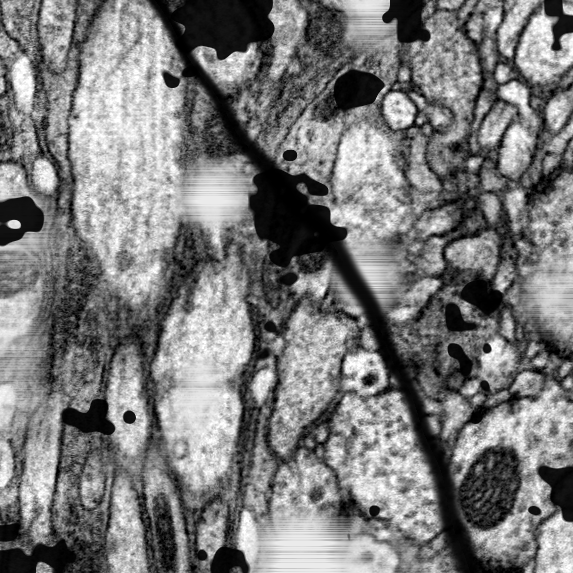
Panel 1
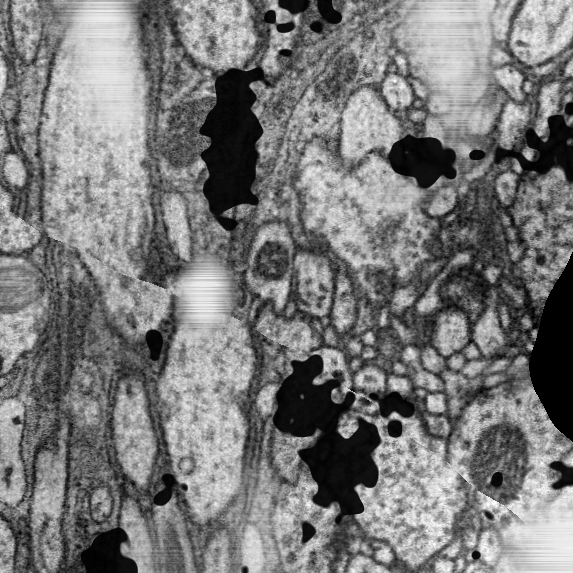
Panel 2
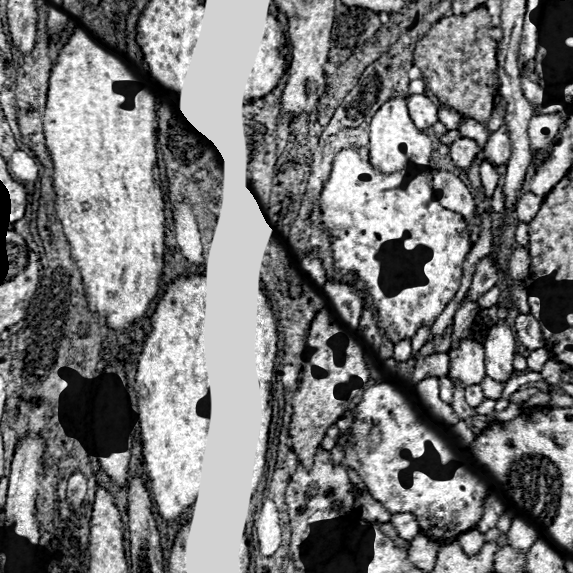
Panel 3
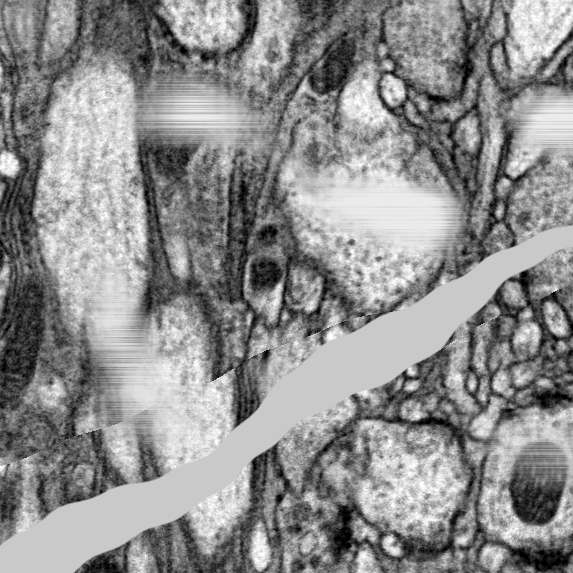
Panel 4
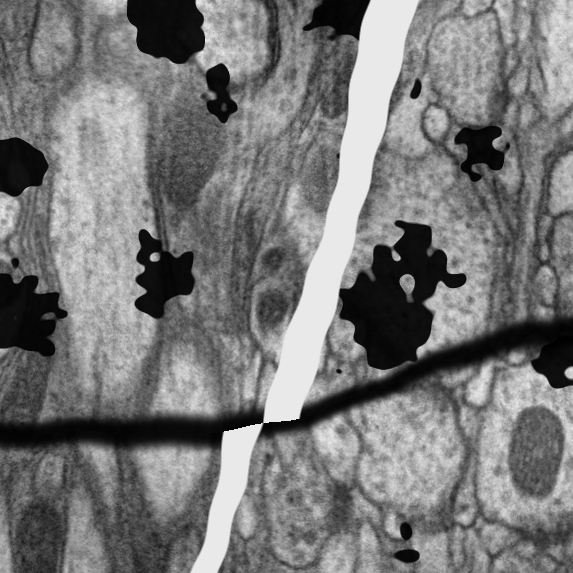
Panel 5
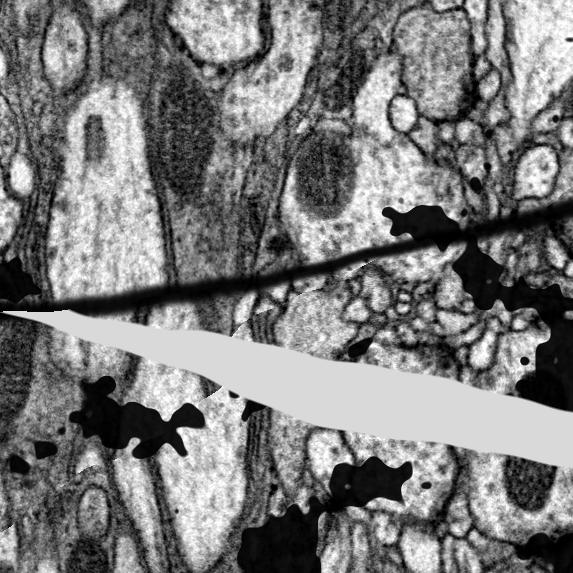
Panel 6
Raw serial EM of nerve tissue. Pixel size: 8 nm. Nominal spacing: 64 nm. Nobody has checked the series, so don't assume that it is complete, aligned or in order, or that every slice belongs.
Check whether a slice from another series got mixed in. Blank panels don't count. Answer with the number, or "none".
none

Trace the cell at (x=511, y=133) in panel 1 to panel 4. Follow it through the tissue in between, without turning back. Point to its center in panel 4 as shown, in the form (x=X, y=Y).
(x=520, y=106)

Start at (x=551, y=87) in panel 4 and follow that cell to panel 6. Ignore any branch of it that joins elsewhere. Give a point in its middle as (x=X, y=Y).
(x=541, y=139)

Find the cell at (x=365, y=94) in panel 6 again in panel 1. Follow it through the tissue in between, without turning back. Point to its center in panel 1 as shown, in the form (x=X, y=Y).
(x=365, y=157)

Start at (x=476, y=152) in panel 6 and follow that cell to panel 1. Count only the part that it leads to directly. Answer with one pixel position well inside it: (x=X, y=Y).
(x=503, y=114)

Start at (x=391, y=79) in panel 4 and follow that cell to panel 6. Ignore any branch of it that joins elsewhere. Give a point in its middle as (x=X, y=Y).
(x=403, y=111)

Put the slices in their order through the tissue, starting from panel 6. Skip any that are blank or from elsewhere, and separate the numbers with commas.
6, 5, 4, 3, 2, 1

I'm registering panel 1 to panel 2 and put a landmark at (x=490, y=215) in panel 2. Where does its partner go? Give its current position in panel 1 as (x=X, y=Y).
(x=498, y=229)

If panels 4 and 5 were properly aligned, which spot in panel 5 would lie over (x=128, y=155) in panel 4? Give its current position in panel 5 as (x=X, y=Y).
(x=139, y=177)

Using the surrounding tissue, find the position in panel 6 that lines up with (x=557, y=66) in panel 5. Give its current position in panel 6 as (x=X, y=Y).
(x=530, y=73)

